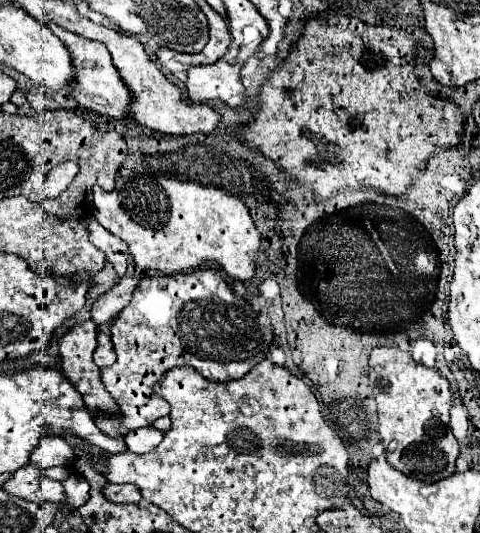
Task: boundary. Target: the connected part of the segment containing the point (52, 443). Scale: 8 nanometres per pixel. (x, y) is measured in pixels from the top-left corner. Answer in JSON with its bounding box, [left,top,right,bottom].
[31,435,75,469]

